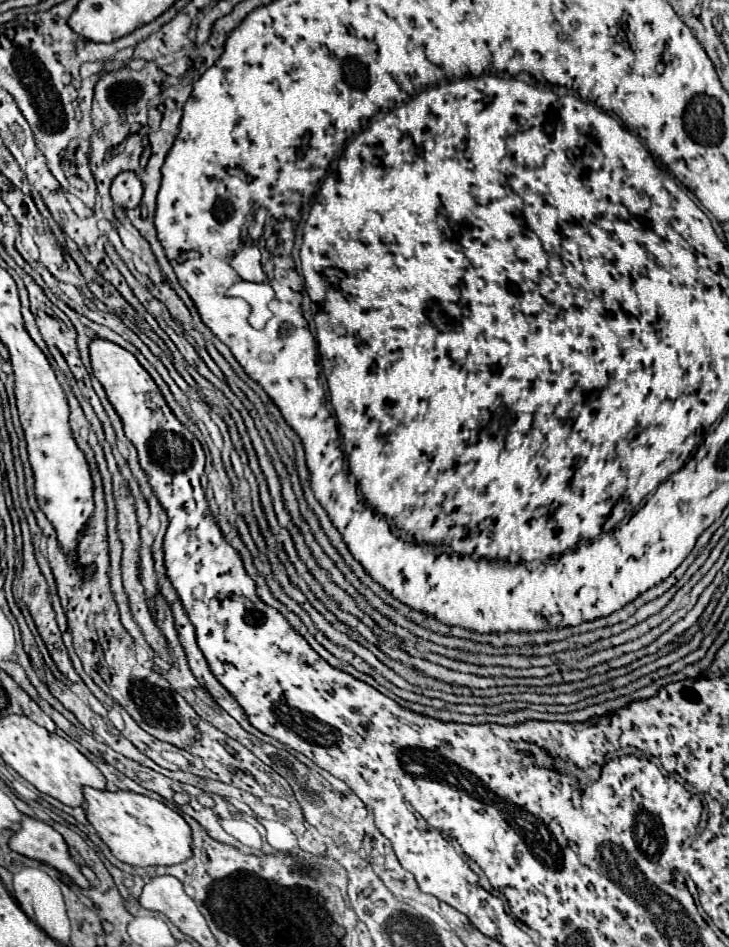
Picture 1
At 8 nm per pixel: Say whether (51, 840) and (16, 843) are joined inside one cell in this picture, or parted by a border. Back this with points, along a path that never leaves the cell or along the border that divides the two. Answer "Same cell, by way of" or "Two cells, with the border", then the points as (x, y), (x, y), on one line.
Same cell, by way of (34, 841)

